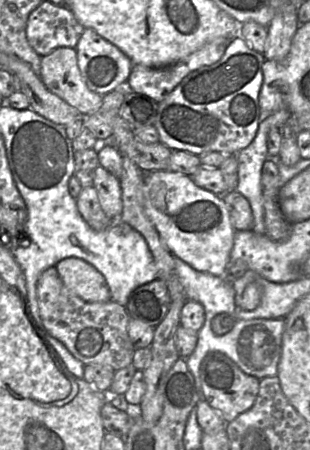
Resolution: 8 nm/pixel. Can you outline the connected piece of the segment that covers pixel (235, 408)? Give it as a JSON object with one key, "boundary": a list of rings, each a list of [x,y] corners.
{"boundary":[[[220,352],[208,353],[200,366],[202,399],[215,409],[229,423],[249,410],[259,392],[260,380],[244,373],[229,357]]]}

